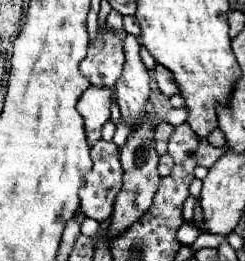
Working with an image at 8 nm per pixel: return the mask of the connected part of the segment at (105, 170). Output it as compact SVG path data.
M96 142L90 150L94 162L92 172L86 176L86 186L80 192L80 208L86 216L104 222L110 218L116 194L122 186L122 166L114 142Z

